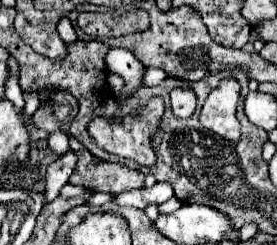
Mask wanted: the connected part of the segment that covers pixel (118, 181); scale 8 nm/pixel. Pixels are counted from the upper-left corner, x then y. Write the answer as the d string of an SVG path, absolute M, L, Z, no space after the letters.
M70 133L68 137L70 137L70 151L76 153L78 157L74 173L70 177L72 185L84 185L100 193L122 193L144 187L144 175L140 171L120 163L100 161L92 157L88 149L80 145L80 141L74 139Z

